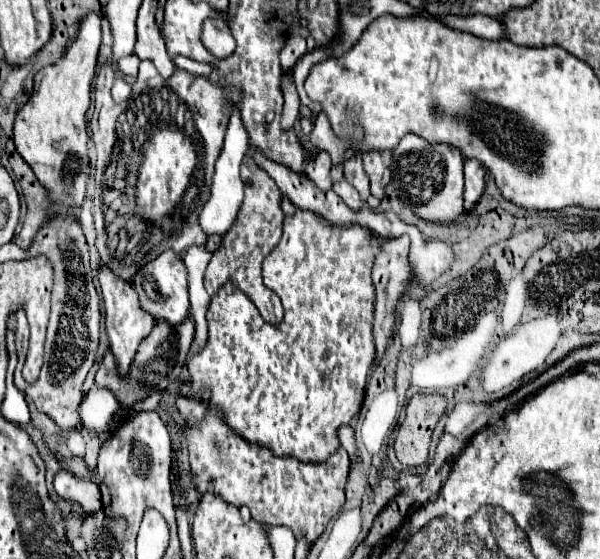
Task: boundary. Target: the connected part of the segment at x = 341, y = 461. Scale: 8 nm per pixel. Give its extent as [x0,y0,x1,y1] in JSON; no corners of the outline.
[184,411,350,543]

